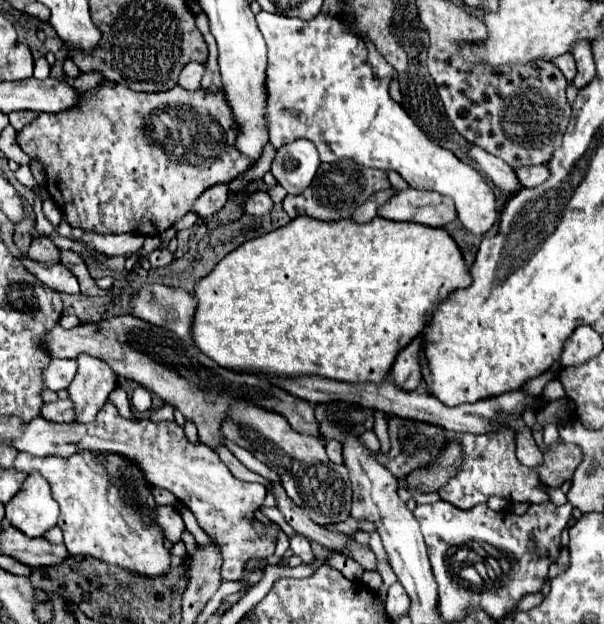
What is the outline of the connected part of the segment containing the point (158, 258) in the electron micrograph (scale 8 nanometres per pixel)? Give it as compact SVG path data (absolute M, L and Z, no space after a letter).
M161 244L161 248L157 248L155 252L151 252L147 258L149 258L151 266L155 266L155 268L161 268L161 266L167 266L167 264L173 260L173 254L165 250L165 244Z

